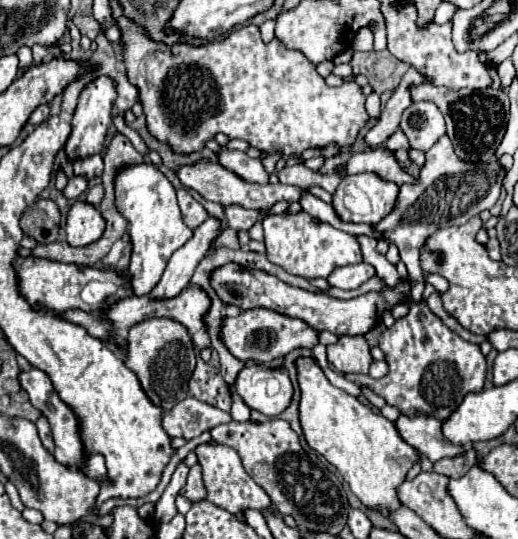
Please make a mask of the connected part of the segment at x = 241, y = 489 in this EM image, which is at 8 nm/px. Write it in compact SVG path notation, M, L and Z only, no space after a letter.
M198 444L196 456L198 456L198 462L202 464L202 470L204 470L204 486L208 490L206 498L212 504L232 512L238 520L244 520L240 514L242 508L256 508L256 510L272 508L268 494L246 474L246 470L242 468L240 456L232 448L222 446L222 444Z

